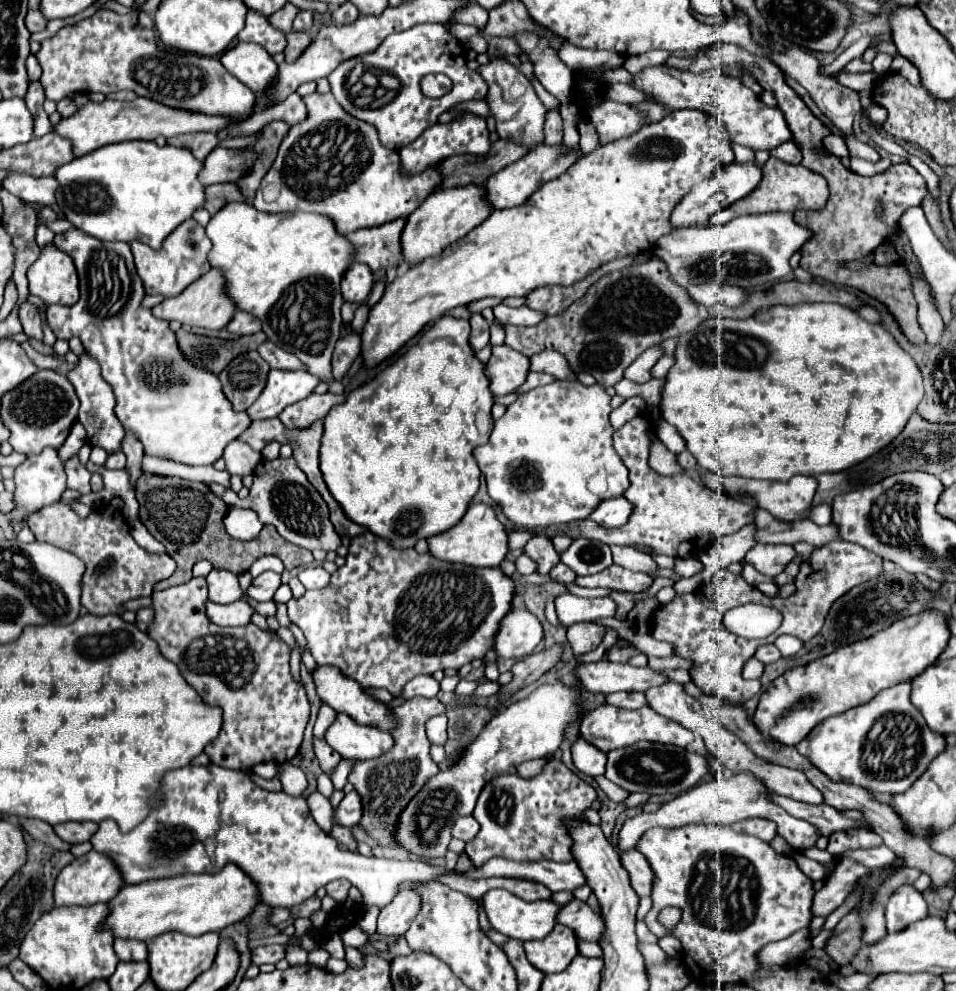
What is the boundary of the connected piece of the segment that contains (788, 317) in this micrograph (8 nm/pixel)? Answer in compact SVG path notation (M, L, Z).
M801 303L793 307L775 305L765 313L757 313L747 319L709 319L701 323L695 331L681 335L675 365L669 369L667 385L661 397L661 417L675 425L683 435L687 449L693 453L701 469L719 473L719 475L737 475L751 479L769 479L769 481L787 481L793 475L821 475L821 473L839 473L845 471L883 447L887 447L907 425L909 417L923 399L923 377L913 361L913 357L903 351L895 337L877 323L865 321L857 311L837 305L837 303Z

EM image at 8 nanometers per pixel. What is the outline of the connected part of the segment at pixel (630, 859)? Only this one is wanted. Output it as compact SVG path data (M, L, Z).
M633 849L633 851L627 851L627 853L621 853L621 863L623 863L625 869L629 871L633 891L635 891L639 897L651 895L653 881L655 881L655 873L653 873L651 865L647 863L645 855L641 855L637 849Z

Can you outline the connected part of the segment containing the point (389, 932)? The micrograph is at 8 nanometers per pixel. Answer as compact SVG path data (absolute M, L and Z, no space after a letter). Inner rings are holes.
M399 889L395 899L381 909L377 921L377 933L387 937L401 937L415 921L421 909L421 897L413 889Z

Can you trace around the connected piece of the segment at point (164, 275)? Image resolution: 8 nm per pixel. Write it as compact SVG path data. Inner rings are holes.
M189 219L165 239L161 251L153 251L151 247L145 247L141 241L131 243L131 251L135 257L135 267L137 275L141 277L145 291L149 295L163 295L163 297L175 297L179 295L187 285L197 281L201 275L205 275L211 267L207 263L207 253L211 251L211 241L205 235L205 229L195 221Z

